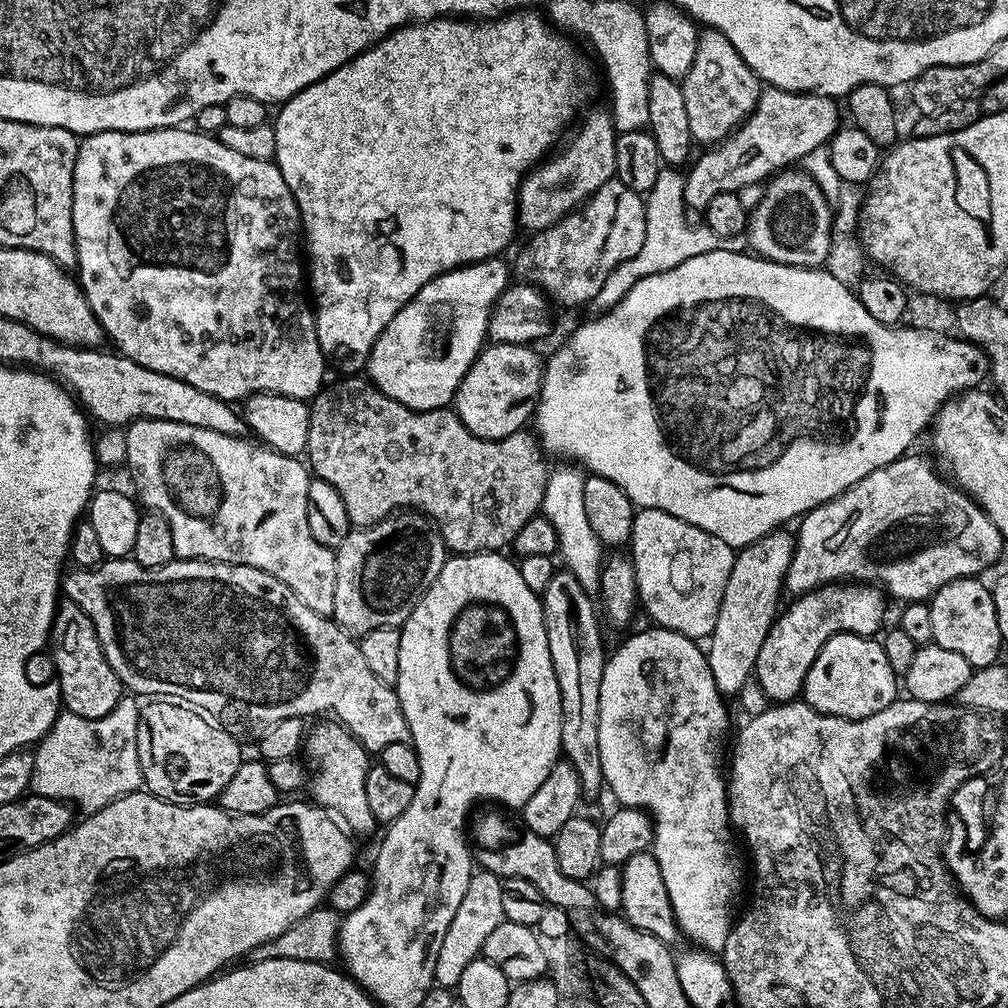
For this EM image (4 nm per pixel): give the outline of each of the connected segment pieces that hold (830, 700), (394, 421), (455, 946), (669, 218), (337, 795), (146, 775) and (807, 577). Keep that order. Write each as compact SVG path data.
M839 632L820 647L818 658L814 658L804 679L802 699L827 716L861 720L878 714L878 710L886 710L886 706L897 700L896 684L898 688L897 674L890 670L890 661L879 639Z
M348 374L337 384L329 383L321 388L317 396L313 396L310 401L308 413L310 414L310 434L308 435L308 447L306 449L306 464L311 475L322 482L330 482L334 490L338 490L338 495L346 505L349 525L357 528L365 528L371 524L377 524L379 520L384 520L397 510L411 510L413 512L423 512L440 532L440 537L444 539L444 547L449 553L469 556L475 552L500 552L507 549L512 543L512 539L530 522L530 518L540 512L542 498L546 494L548 485L548 473L550 464L547 464L545 453L540 447L540 441L531 431L521 430L510 434L501 440L487 440L478 438L462 426L462 422L456 417L455 411L451 407L435 408L419 412L410 410L410 406L402 406L402 402L394 402L382 390L372 386L372 381L360 374Z
M478 870L473 873L470 885L466 888L466 895L462 898L453 921L447 926L441 949L438 950L434 966L434 982L437 987L455 989L466 967L483 953L487 935L505 920L502 884L501 877L492 872Z
M672 166L661 167L658 174L658 182L646 194L644 205L646 206L646 238L642 241L642 250L634 258L614 266L610 270L610 278L602 282L602 290L593 298L591 307L596 310L607 310L614 307L619 300L626 298L630 290L642 278L650 278L654 274L662 274L666 270L674 270L674 266L682 266L690 258L698 254L706 254L714 250L730 250L731 252L743 252L748 248L747 235L734 238L721 238L710 230L707 224L691 220L690 209L684 202L684 177L683 171Z
M324 718L313 724L316 725L307 729L302 745L303 755L308 755L316 763L316 773L310 776L311 799L325 810L352 808L351 831L357 837L370 835L378 828L374 814L370 814L370 805L366 803L366 774L370 767L370 753L339 720Z
M152 698L139 705L137 752L143 787L161 800L212 802L242 763L241 741L197 709L171 698Z
M905 454L866 474L866 478L847 488L841 496L804 513L799 521L800 532L795 533L792 565L784 579L789 593L812 592L823 584L859 582L873 585L899 602L924 602L950 582L984 574L980 572L986 571L1003 554L1006 542L979 504L968 493L960 491L951 479L941 475L931 459L912 455Z

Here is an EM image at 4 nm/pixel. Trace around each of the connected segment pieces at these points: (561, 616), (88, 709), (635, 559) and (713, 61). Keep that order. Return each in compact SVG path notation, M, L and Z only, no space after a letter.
M558 570L554 574L554 578L550 578L550 586L546 586L546 590L542 594L542 603L544 606L544 625L546 626L546 642L550 646L550 658L554 662L554 678L558 678L558 690L562 698L562 738L560 739L560 750L563 759L568 760L574 766L574 770L578 770L578 778L580 779L580 790L585 797L596 796L605 787L604 775L602 774L602 754L598 754L598 694L600 693L600 683L602 682L602 670L606 659L606 651L604 652L604 640L600 637L600 624L596 621L596 608L592 605L593 597L578 582L578 578L574 578L574 574L567 570Z
M64 602L56 609L50 633L52 660L56 663L54 679L60 685L60 698L63 707L74 715L86 719L98 719L110 714L116 703L125 695L126 689L121 684L118 674L106 662L94 622L76 604Z
M641 508L637 511L632 527L630 541L630 559L636 575L636 590L639 603L653 616L655 623L683 636L690 636L700 642L712 635L714 622L718 622L718 610L722 606L722 594L726 590L726 582L730 578L730 570L736 561L736 552L722 538L714 538L714 534L706 534L706 530L698 530L698 526L690 526L690 522L682 522L682 518L674 518L674 514L666 514L662 510Z
M701 31L694 63L682 81L690 134L700 146L715 146L731 136L754 110L762 91L762 81L746 66L742 54L730 46L721 32Z

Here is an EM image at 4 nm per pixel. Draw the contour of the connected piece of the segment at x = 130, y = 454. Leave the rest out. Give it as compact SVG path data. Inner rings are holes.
M134 420L127 425L124 437L126 468L132 471L135 495L145 509L159 512L170 522L170 534L174 534L174 550L179 559L254 566L290 586L310 610L332 616L336 553L314 542L314 534L310 534L310 472L303 459L273 452L252 438L218 434L218 430L202 430L202 426L186 426L186 422Z

